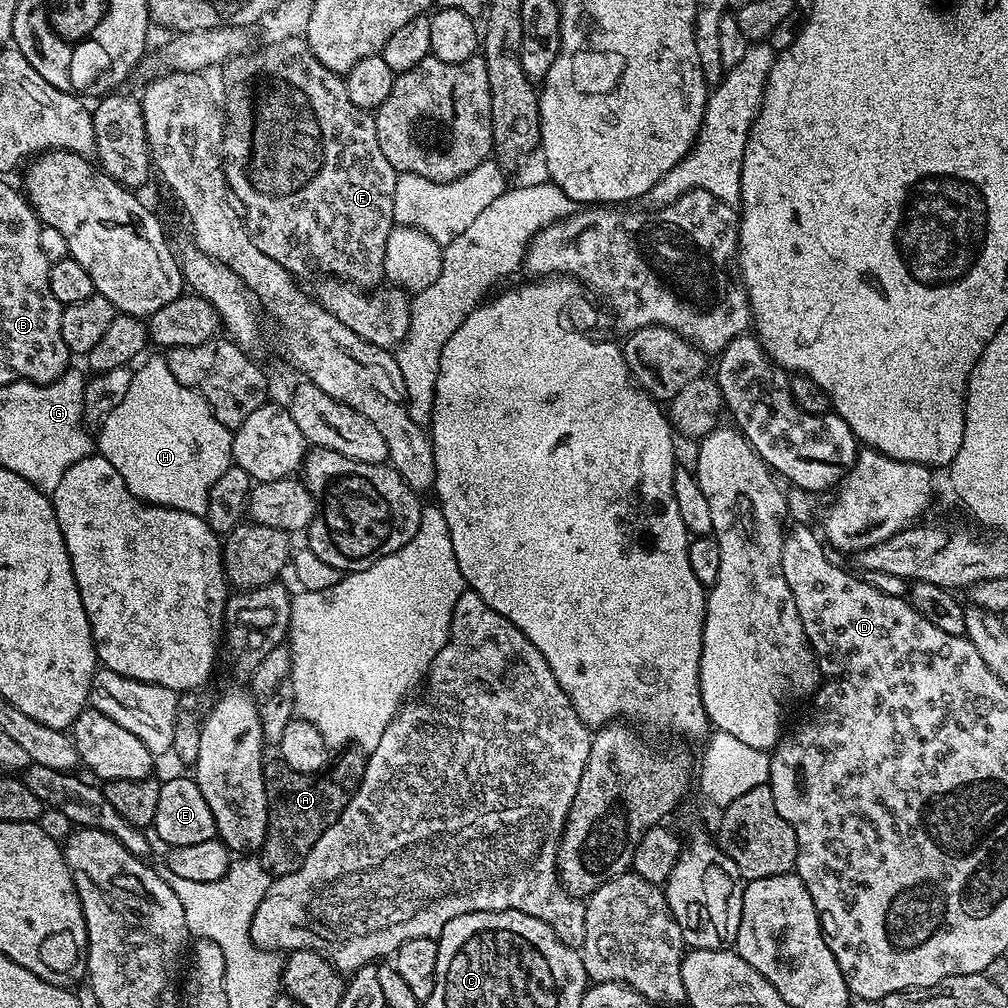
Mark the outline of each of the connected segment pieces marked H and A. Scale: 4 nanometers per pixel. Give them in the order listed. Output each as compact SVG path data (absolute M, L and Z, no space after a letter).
M160 358L148 360L133 371L126 398L122 398L122 402L118 402L104 423L99 425L98 452L108 459L118 474L122 474L122 482L126 482L128 489L140 500L207 517L208 495L214 482L218 482L218 478L222 478L222 474L234 464L232 438L233 433L218 422L208 403L194 389L182 386L182 382L170 374L167 359Z
M344 750L337 756L340 757L337 760L335 757L334 763L323 774L314 772L302 774L293 768L286 770L284 764L284 770L280 772L278 792L274 792L268 799L268 833L264 839L264 847L258 853L261 866L267 868L273 877L285 876L300 869L306 854L310 854L314 842L318 842L318 838L326 834L328 827L340 817L342 810L346 810L350 798L358 790L368 765L367 755L359 750Z

